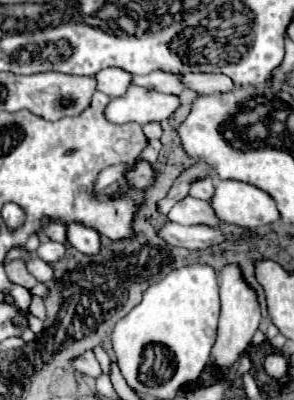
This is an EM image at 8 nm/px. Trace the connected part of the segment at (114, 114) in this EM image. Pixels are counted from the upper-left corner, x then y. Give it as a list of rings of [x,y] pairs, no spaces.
[[[132,86],[128,88],[126,96],[112,98],[112,102],[106,108],[106,118],[114,124],[162,122],[168,120],[178,106],[180,106],[178,96]]]

